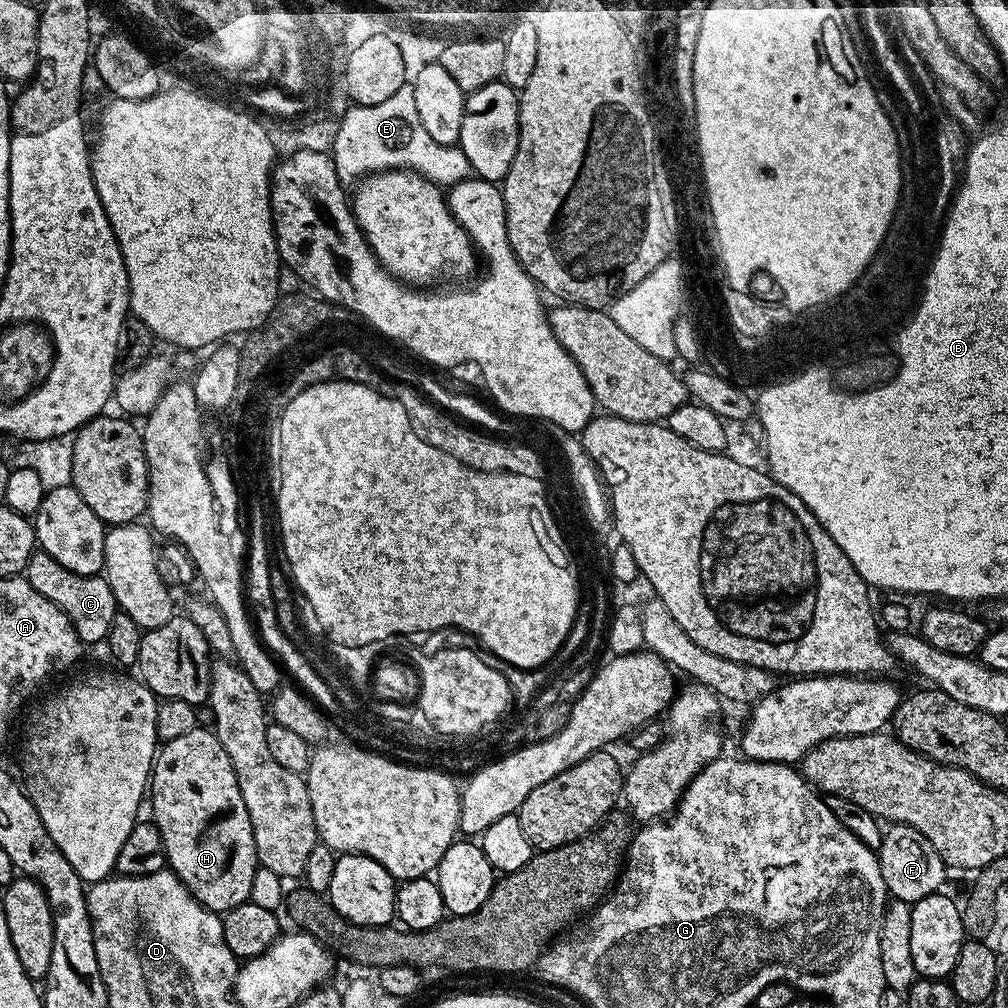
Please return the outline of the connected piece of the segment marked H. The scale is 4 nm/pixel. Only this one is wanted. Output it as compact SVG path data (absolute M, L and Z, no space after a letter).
M197 726L163 743L152 766L150 804L151 800L151 819L160 831L167 867L186 885L194 899L217 914L251 901L258 867L254 830L250 826L250 814L246 814L246 802L242 802L234 766L230 766L230 758L211 727Z

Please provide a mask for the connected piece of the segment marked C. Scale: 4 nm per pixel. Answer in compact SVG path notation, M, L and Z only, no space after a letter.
M37 550L32 553L22 576L30 582L30 586L34 586L34 590L38 590L38 594L42 594L42 598L50 598L50 602L54 602L54 606L58 606L58 610L66 614L78 634L81 645L96 644L99 640L100 643L107 641L110 622L114 622L114 614L118 609L114 590L110 590L103 575L74 574L74 570L66 570L62 562L54 562L50 554Z

